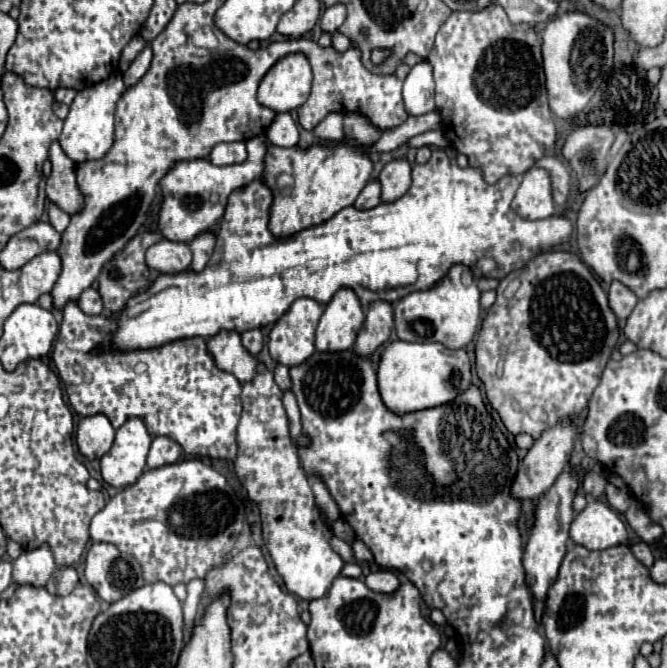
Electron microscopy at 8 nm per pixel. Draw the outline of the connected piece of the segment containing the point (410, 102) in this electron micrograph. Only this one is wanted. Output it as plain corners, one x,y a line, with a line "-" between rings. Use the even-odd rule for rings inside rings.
421,62
413,66
409,76
403,82
403,102
407,114
423,116
435,110
433,92
435,92
435,82
433,82
429,62

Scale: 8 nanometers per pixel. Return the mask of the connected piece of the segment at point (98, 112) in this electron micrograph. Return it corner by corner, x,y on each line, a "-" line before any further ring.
113,74
103,82
97,82
85,90
81,90
71,108
69,116
65,118
63,132
59,136
59,144
63,152
75,162
87,162
87,160
99,160
103,158
115,140
115,124
113,124
113,112
115,112
115,102
121,98
125,92
125,84
121,80
121,74

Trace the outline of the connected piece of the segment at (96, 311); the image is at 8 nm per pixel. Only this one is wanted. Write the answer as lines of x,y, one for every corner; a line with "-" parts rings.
87,288
87,290
81,294
77,306
81,306
81,310
83,310
85,314
89,314
89,316
99,316
99,314
103,312
101,296
99,296
99,292
93,290
93,288

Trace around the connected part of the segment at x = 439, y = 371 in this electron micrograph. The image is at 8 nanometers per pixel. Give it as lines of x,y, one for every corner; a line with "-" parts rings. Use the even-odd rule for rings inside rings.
391,342
377,366
379,394
393,414
411,414
453,402
471,386
471,366
465,350
449,350
439,342
417,344
417,342

